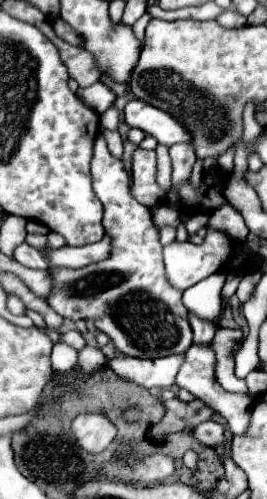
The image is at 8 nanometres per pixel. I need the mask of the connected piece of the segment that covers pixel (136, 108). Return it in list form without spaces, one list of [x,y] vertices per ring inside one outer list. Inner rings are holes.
[[[131,99],[125,105],[125,121],[131,127],[143,129],[147,135],[155,137],[159,143],[171,147],[175,143],[191,143],[189,131],[173,115],[157,109],[141,99]]]

